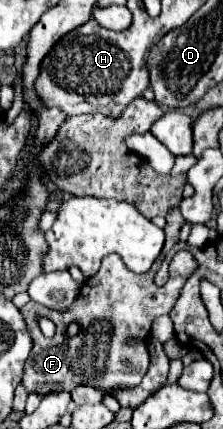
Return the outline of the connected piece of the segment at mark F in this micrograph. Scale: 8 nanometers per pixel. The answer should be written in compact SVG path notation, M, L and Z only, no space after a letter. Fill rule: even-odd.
M180 251L170 265L170 279L164 287L154 283L154 275L160 269L162 257L156 259L154 267L144 273L132 273L118 255L108 255L102 259L100 271L86 281L82 287L74 307L66 313L50 311L34 301L28 301L20 313L24 315L34 347L30 359L24 367L22 385L28 393L48 395L52 391L72 391L78 385L92 385L108 395L112 389L134 389L142 381L150 365L148 339L152 321L160 315L168 315L174 307L180 289L188 281L188 277L198 269L198 261L190 251ZM38 315L50 317L56 323L56 335L46 339L38 327ZM70 323L80 323L80 333L76 337L66 335L66 327Z

